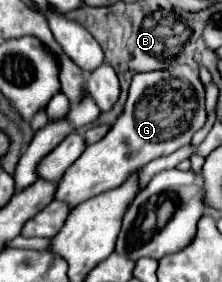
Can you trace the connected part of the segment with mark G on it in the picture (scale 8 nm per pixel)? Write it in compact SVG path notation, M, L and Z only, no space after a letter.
M179 65L165 71L137 73L123 115L101 141L89 145L65 171L57 183L55 199L75 207L99 193L119 187L133 171L145 167L149 161L189 145L191 137L205 125L205 119L205 89L191 67Z

